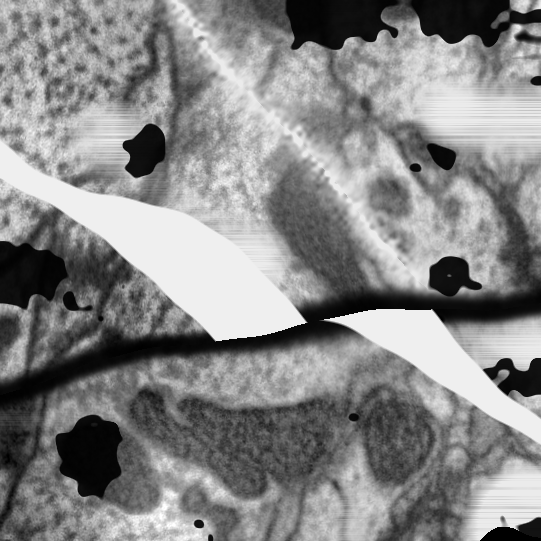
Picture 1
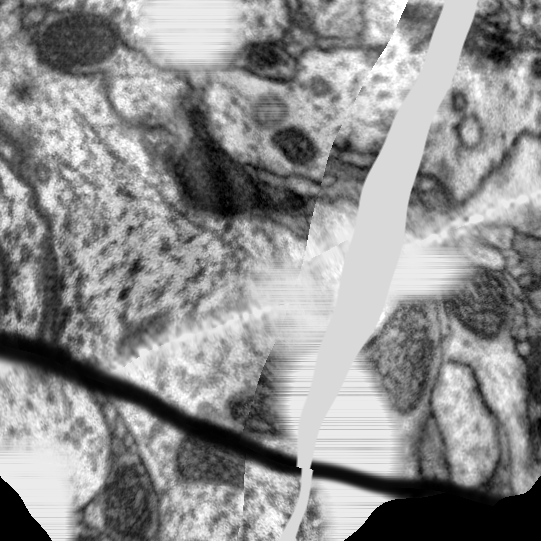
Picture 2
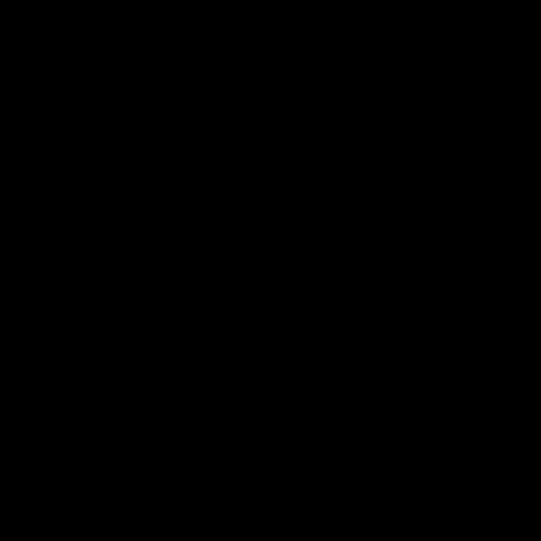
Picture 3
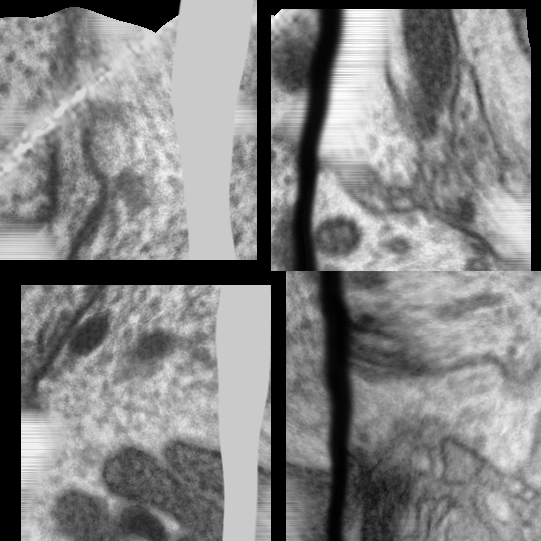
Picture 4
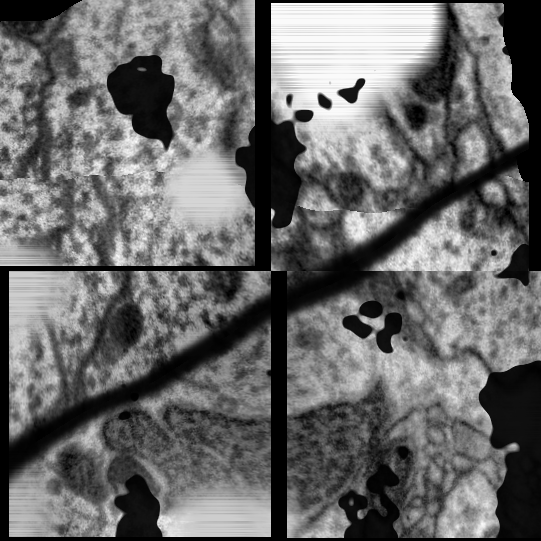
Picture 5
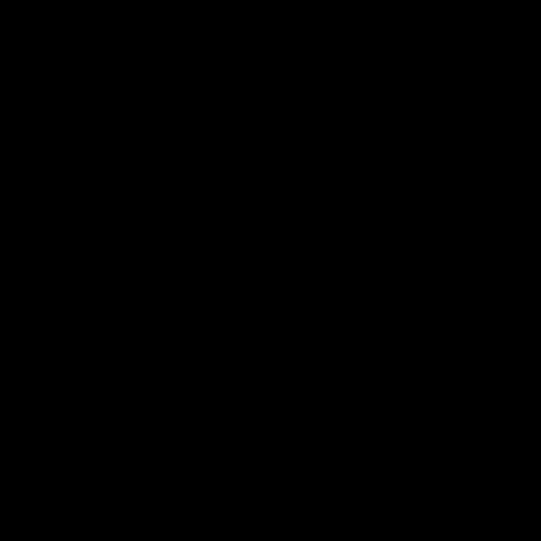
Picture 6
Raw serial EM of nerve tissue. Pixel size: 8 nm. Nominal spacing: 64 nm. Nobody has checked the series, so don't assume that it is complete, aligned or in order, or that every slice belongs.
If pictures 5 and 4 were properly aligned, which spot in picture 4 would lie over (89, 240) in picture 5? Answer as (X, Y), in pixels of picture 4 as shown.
(66, 232)

